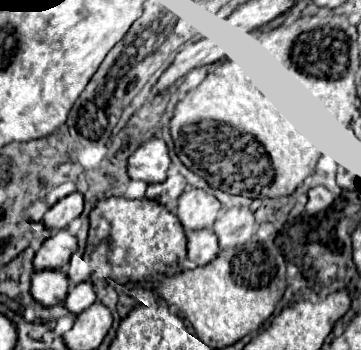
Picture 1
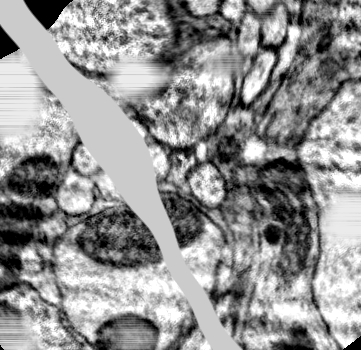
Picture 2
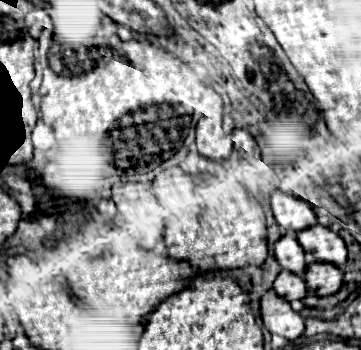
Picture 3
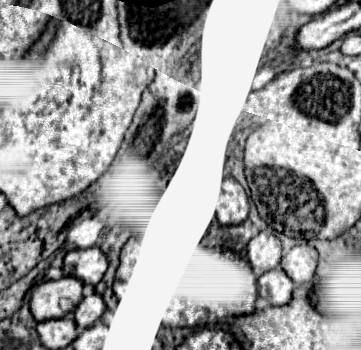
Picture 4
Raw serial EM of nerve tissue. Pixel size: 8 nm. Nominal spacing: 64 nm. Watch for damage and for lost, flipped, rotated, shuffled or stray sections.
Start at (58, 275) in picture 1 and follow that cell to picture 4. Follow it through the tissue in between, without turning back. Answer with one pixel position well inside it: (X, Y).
(55, 335)

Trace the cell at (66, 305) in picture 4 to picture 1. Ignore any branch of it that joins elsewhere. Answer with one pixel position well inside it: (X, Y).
(56, 253)

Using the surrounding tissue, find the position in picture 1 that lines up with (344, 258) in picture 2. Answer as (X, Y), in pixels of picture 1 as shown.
(106, 16)

